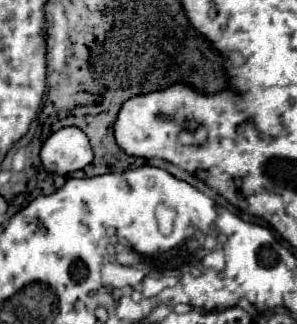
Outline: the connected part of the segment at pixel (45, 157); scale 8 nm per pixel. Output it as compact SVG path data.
M71 126L53 132L41 148L41 164L49 174L71 174L75 170L85 168L93 160L93 152L87 136Z

